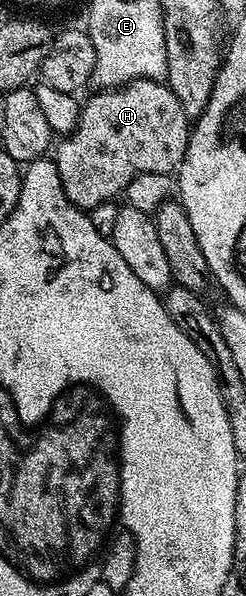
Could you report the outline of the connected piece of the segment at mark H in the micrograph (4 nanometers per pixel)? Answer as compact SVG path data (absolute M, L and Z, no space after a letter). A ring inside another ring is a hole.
M132 80L121 88L97 90L94 93L89 101L86 99L82 103L75 130L62 139L65 141L61 145L56 145L55 155L63 194L76 208L86 210L100 203L116 201L139 174L176 173L185 157L191 131L191 119L183 112L168 84L160 80Z

